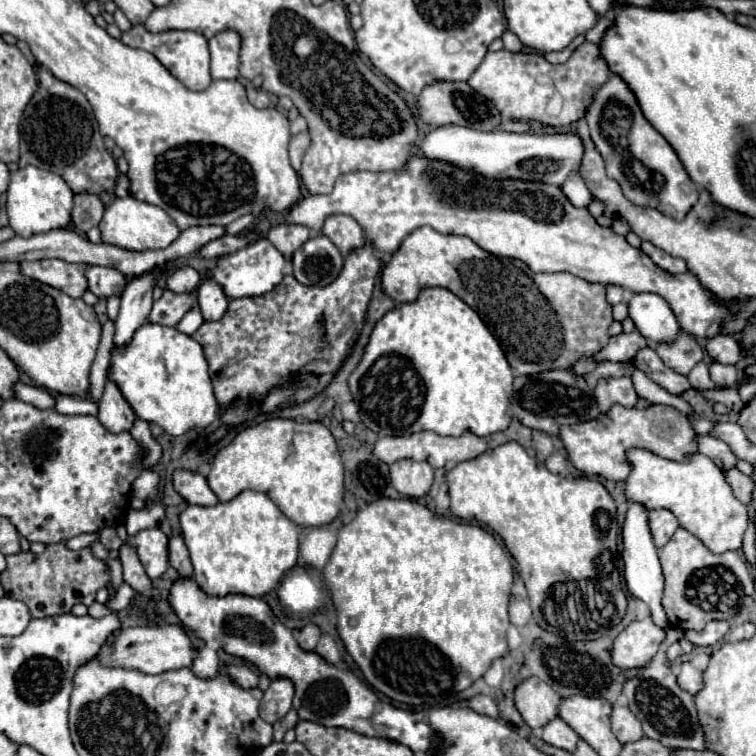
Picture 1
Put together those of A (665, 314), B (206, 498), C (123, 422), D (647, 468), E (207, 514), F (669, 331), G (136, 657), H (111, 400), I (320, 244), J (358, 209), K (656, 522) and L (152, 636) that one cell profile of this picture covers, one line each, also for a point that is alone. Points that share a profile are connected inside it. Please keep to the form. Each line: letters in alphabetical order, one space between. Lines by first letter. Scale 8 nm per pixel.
A F
B
C H
D
E
G L
I
J
K

